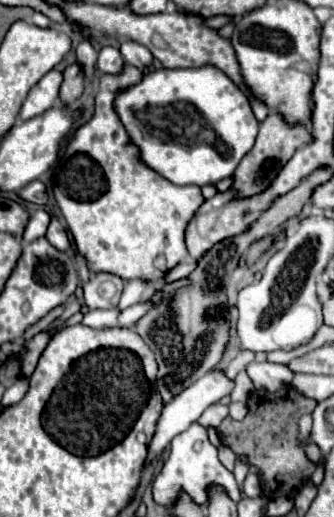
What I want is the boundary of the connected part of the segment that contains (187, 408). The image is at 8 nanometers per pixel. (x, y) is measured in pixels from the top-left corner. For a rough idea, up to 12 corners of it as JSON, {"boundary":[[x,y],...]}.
{"boundary":[[210,371],[164,405],[148,449],[150,463],[234,381]]}

